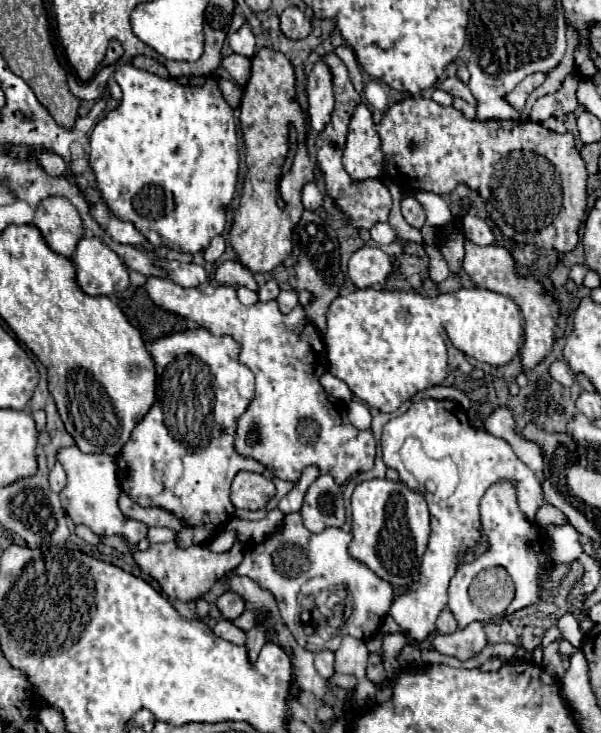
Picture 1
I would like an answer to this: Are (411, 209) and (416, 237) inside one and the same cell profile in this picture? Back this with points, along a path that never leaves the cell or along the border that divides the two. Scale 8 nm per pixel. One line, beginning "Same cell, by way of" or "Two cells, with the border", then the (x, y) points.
Two cells, with the border (404, 193), (401, 200), (402, 215), (404, 216), (404, 219), (410, 225), (412, 225), (412, 227), (416, 227), (416, 229), (421, 230)

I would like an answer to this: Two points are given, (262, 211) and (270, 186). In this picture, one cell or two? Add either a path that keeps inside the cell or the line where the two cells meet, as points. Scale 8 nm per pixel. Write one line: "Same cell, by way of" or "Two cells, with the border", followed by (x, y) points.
Same cell, by way of (270, 199)

